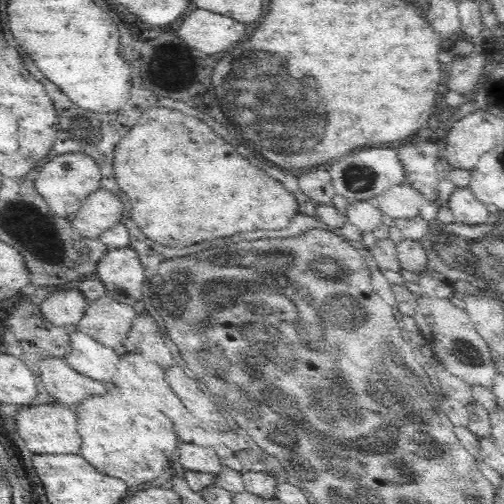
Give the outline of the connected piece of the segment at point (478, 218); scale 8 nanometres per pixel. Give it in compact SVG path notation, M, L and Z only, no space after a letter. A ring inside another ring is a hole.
M457 187L451 194L448 204L455 217L455 222L458 223L482 224L490 216L486 204L474 196L470 187Z

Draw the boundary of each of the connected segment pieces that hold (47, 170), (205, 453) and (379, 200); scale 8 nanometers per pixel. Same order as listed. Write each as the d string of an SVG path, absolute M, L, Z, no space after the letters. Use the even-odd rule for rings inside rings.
M82 152L64 153L42 164L42 170L34 180L34 187L56 216L69 217L80 208L87 196L100 188L100 168L90 156Z
M182 444L180 446L180 464L182 470L217 475L222 470L220 458L212 446L196 446L196 444Z
M404 182L391 186L371 201L378 206L382 214L396 220L397 218L418 216L420 205L425 201L425 196Z

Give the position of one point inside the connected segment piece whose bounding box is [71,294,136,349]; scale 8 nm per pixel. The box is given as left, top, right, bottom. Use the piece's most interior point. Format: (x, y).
(108, 321)

